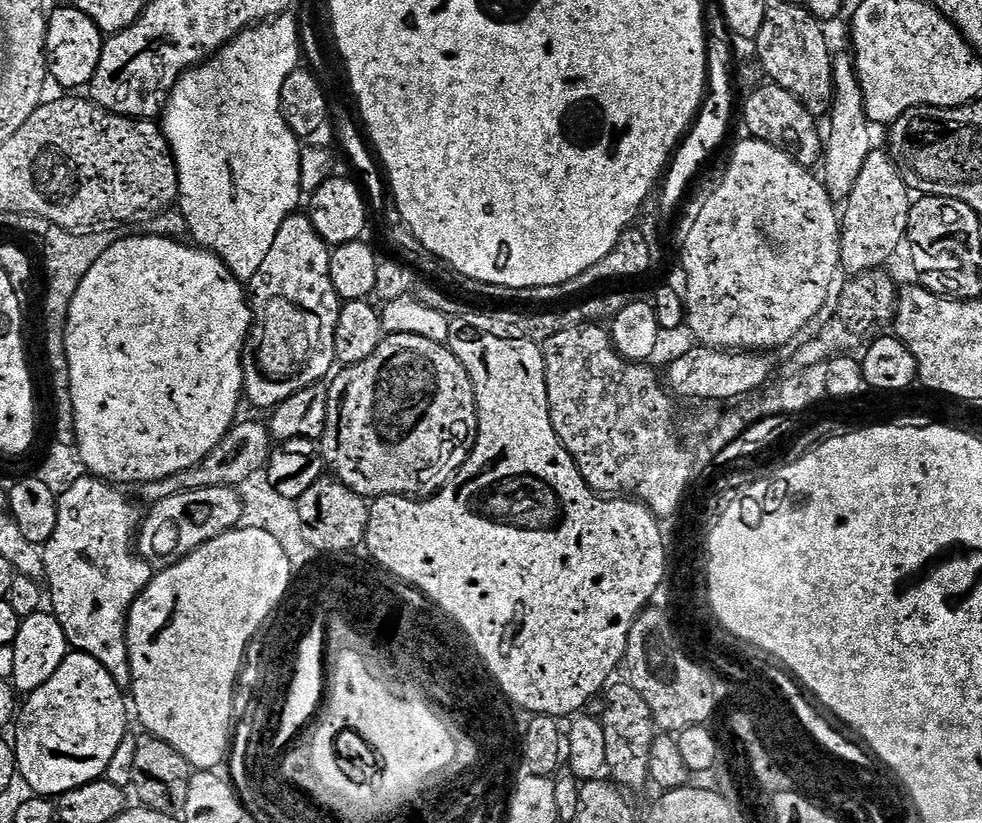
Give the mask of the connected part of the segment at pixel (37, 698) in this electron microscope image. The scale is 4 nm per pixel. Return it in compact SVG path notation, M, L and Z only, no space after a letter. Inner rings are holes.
M75 650L69 651L68 657L62 662L62 666L58 666L58 670L54 670L54 674L42 686L38 686L38 690L31 693L27 697L28 700L23 701L22 707L18 712L18 719L15 721L14 729L16 728L16 740L14 739L14 747L16 752L16 770L19 779L25 780L28 783L29 793L35 794L40 798L59 798L66 795L70 790L74 790L78 786L86 786L90 782L101 779L105 775L107 767L110 764L114 752L117 750L119 743L122 742L124 736L129 731L128 716L130 720L130 708L126 703L126 696L122 693L121 685L114 682L114 678L108 673L102 665L94 658L90 658L90 654L78 652Z

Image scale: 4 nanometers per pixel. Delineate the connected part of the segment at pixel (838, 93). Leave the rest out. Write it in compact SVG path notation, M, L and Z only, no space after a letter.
M837 55L832 62L832 86L834 95L828 128L826 124L826 139L822 153L822 183L833 201L843 201L854 190L854 182L858 182L858 174L862 174L862 166L866 158L874 151L872 144L873 129L868 123L868 115L864 109L862 86L856 76L856 66L851 55Z

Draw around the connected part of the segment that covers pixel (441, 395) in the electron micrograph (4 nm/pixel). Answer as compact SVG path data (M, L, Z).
M388 334L381 339L380 345L365 361L358 362L352 367L345 367L341 372L341 376L333 384L330 384L333 393L343 392L340 396L342 400L340 418L336 420L334 416L329 417L322 437L322 445L324 444L324 450L322 446L322 457L330 472L332 470L331 475L341 484L365 498L375 498L377 496L416 498L421 494L432 494L443 488L444 483L452 479L453 474L466 462L468 450L476 430L476 395L472 389L470 378L466 374L462 362L458 362L456 355L444 344L434 342L430 338L422 338L414 334Z

